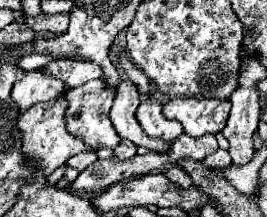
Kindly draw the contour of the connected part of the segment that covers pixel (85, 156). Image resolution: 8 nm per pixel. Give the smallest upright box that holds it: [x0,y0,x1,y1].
[66,150,98,170]

